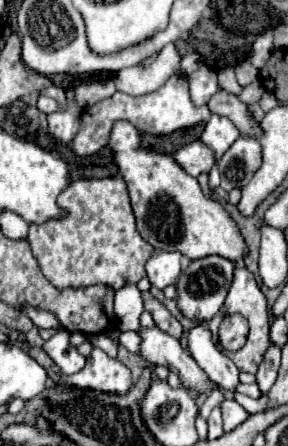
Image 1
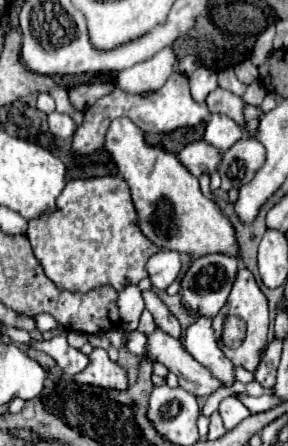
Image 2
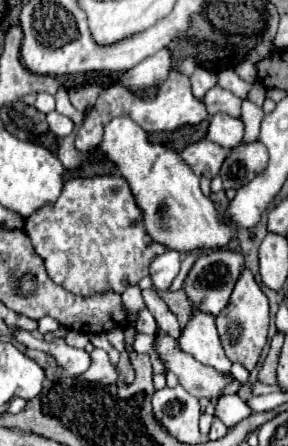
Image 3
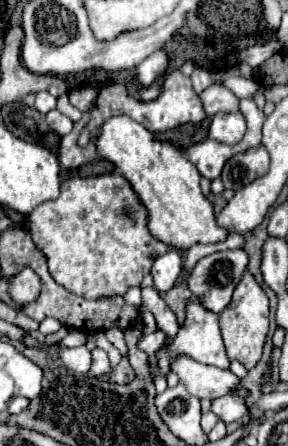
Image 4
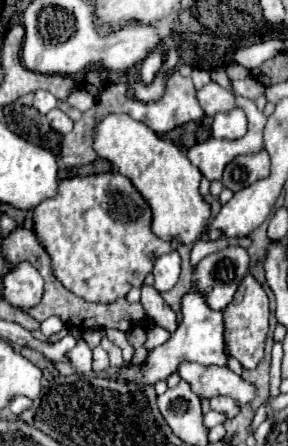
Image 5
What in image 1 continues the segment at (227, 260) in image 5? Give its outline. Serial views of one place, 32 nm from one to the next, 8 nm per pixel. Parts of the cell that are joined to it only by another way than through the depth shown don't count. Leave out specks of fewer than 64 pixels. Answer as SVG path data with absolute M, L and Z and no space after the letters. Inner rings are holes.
M206 256L200 260L192 260L178 278L178 308L182 310L182 314L192 320L210 320L224 306L228 288L232 286L234 268L236 264L232 264L232 260L224 260L222 256Z

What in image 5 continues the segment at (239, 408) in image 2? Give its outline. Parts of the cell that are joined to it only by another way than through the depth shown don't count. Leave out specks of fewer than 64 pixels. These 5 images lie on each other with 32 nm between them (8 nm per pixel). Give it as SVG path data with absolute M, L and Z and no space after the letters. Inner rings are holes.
M214 396L210 398L210 408L216 412L224 412L228 418L234 418L238 414L238 406L230 396Z

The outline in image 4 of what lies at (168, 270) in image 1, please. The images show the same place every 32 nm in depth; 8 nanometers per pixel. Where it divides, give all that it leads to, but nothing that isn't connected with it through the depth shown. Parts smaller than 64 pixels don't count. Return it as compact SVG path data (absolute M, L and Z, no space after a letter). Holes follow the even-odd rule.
M170 250L162 256L158 256L154 260L154 266L152 266L154 288L158 292L170 290L178 278L178 274L180 274L180 268L182 268L182 258L180 258L178 250Z

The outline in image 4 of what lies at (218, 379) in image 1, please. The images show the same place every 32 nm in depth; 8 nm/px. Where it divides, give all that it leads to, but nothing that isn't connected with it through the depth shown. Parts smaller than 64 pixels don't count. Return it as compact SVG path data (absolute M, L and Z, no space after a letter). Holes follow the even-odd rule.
M192 296L186 302L186 318L184 318L184 324L180 326L178 334L168 342L168 348L160 348L156 352L156 368L152 366L152 370L150 370L152 380L156 380L158 376L168 376L168 372L172 370L172 356L190 356L192 360L196 360L200 364L212 364L218 368L230 366L230 360L224 352L222 336L220 336L220 314L208 312L204 308L204 304L200 304L200 300L196 300L196 296Z

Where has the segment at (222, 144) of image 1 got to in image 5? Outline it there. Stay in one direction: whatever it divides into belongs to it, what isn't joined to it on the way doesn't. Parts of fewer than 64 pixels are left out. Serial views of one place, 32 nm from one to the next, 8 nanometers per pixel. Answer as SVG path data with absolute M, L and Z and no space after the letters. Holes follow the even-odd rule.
M238 106L230 112L220 112L214 116L212 136L214 138L242 138L246 134L246 126L248 126L246 114Z

